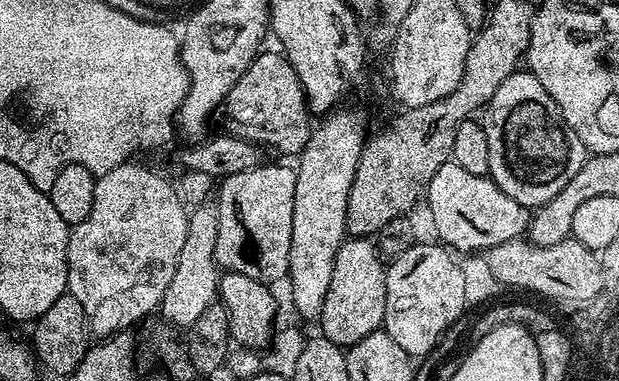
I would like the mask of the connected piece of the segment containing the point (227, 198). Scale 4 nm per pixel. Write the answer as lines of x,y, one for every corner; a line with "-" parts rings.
285,164
248,168
220,181
217,205
218,265
225,272
238,272
263,284
284,281
289,275
291,210
295,206
296,171

